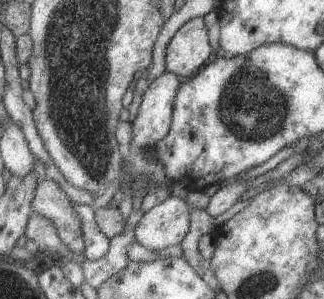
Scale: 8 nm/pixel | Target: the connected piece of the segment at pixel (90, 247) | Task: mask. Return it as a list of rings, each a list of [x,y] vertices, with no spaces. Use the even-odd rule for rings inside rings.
[[[74,204],[75,212],[81,216],[83,234],[85,234],[85,257],[89,261],[99,260],[108,252],[107,236],[97,228],[96,210],[87,204]]]

